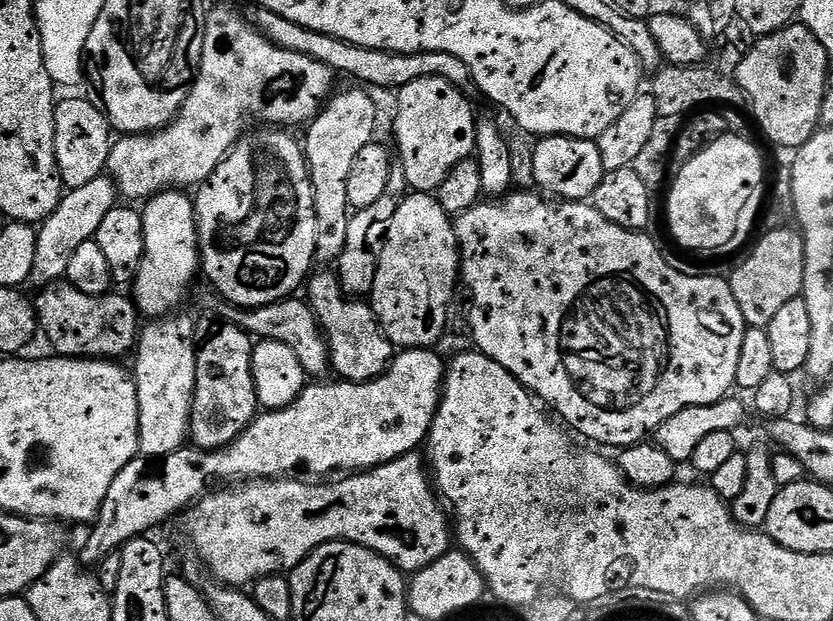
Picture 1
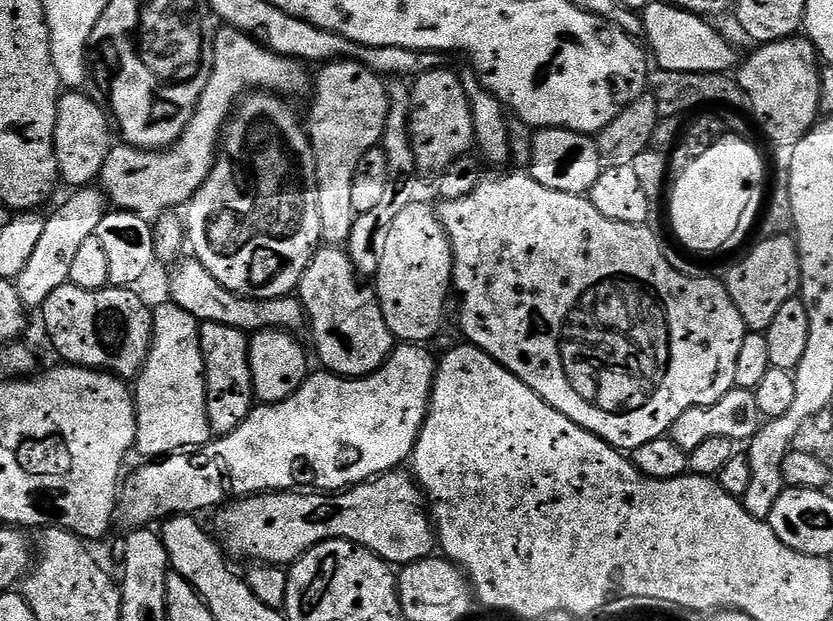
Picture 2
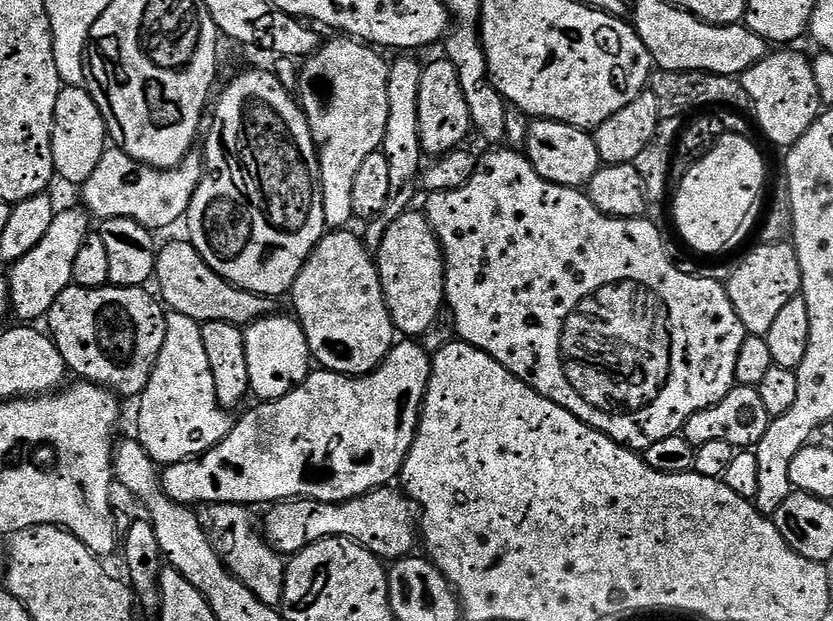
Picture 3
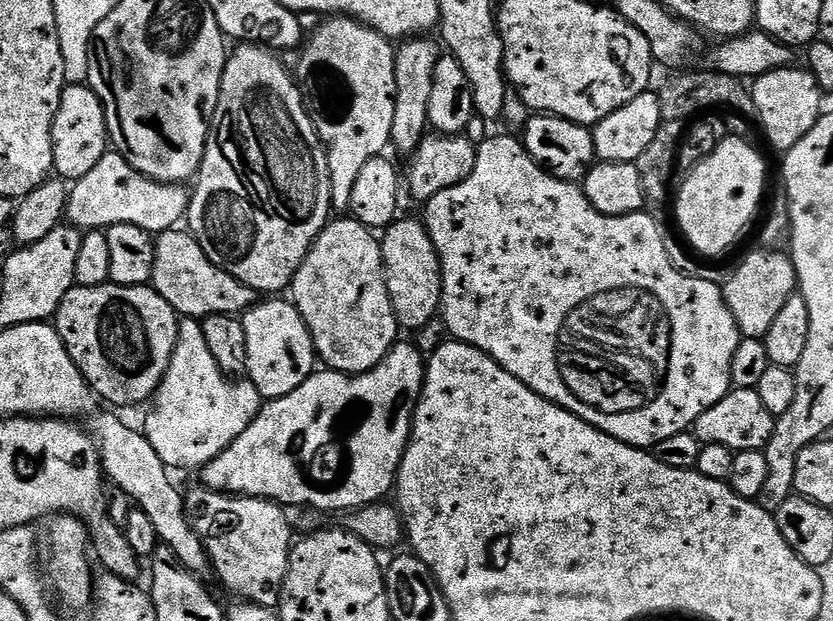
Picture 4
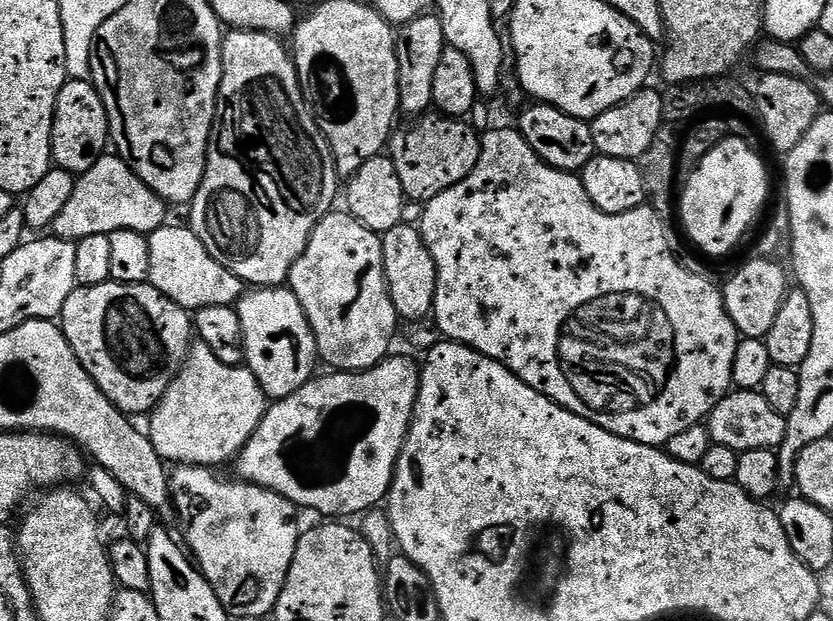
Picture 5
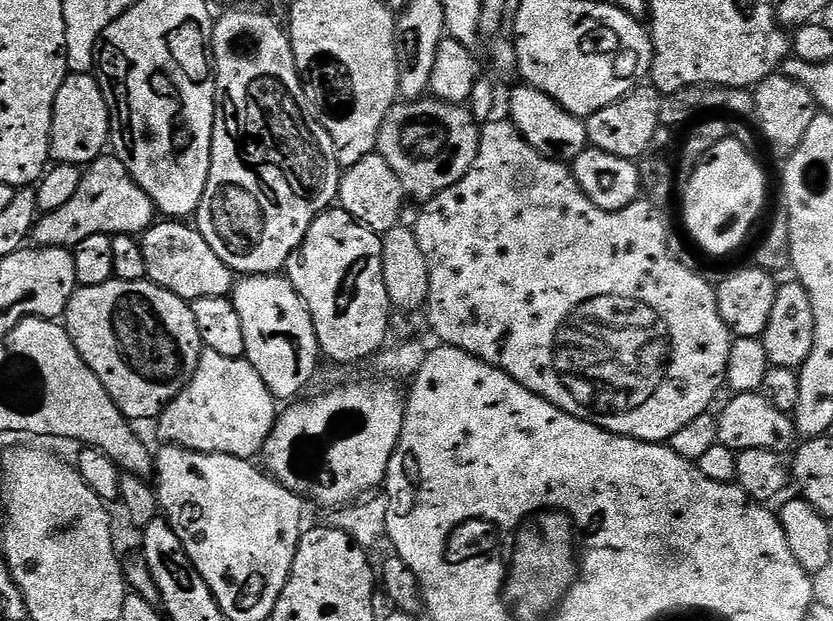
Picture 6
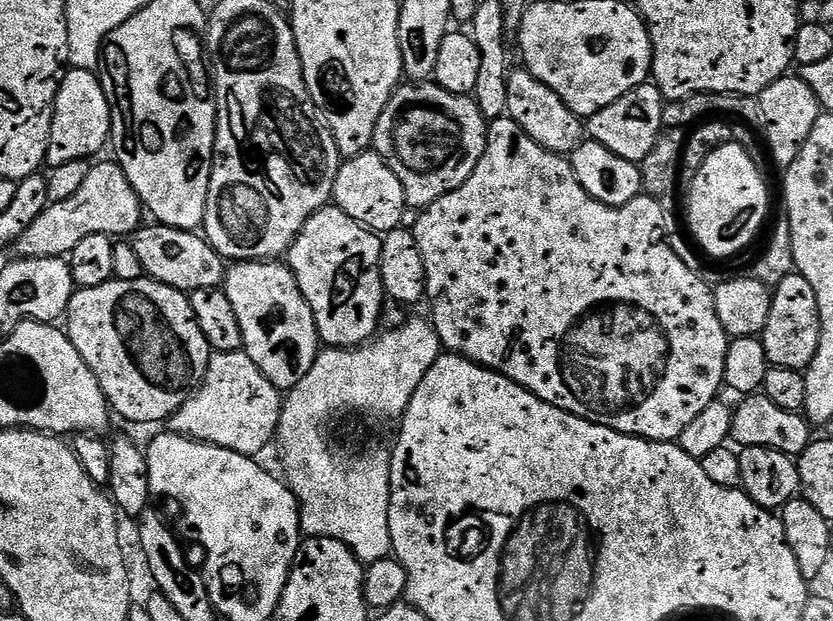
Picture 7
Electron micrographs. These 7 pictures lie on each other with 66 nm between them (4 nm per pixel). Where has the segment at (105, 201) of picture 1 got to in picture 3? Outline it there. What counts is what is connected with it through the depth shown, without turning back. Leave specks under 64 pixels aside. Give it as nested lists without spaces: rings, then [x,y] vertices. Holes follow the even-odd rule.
[[[83,207],[68,208],[57,211],[54,222],[50,222],[50,230],[46,230],[46,238],[26,254],[19,262],[11,265],[7,273],[10,282],[10,298],[12,299],[12,312],[20,322],[40,322],[45,319],[54,306],[58,294],[72,284],[74,274],[74,258],[82,242],[86,242],[90,231],[90,216]]]

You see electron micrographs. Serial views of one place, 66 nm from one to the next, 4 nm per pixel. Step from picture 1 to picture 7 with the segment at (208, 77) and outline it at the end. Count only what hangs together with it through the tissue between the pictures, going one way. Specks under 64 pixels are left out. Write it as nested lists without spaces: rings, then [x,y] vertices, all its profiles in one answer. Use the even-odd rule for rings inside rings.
[[[115,162],[109,164],[92,164],[90,174],[86,174],[86,182],[70,198],[49,203],[22,238],[18,238],[14,245],[14,252],[20,258],[50,258],[67,257],[90,234],[106,234],[113,238],[128,238],[137,228],[141,227],[140,212],[142,205],[134,186],[126,178],[120,165]]]

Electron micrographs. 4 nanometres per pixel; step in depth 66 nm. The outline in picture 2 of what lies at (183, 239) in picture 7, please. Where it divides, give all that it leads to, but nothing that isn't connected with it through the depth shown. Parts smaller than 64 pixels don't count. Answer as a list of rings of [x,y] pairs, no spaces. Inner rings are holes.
[[[195,258],[181,259],[173,268],[176,269],[168,280],[167,295],[171,302],[192,314],[199,322],[234,326],[249,334],[273,330],[296,334],[299,333],[300,327],[302,329],[305,327],[304,307],[295,295],[278,298],[239,296],[226,290],[226,286],[222,286],[222,282],[218,282],[218,278],[214,278],[214,274],[210,274],[210,270],[206,270],[206,266],[202,266],[202,262]]]

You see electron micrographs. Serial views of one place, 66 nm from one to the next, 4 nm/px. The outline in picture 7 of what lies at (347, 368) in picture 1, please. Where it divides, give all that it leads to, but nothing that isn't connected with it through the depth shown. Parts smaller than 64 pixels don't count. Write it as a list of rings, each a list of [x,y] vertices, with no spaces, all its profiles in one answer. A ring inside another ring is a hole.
[[[325,206],[319,208],[310,219],[306,222],[306,226],[302,226],[302,230],[296,235],[295,242],[286,253],[286,263],[288,269],[294,274],[294,278],[298,282],[298,286],[302,290],[302,294],[306,298],[306,302],[310,306],[310,310],[314,314],[314,322],[316,323],[316,333],[320,335],[321,345],[330,348],[358,348],[362,344],[368,343],[377,335],[379,324],[379,314],[382,310],[385,300],[384,283],[380,277],[380,241],[381,237],[375,232],[371,232],[368,228],[363,228],[354,218],[350,218],[350,214],[346,214],[341,208],[335,206]]]

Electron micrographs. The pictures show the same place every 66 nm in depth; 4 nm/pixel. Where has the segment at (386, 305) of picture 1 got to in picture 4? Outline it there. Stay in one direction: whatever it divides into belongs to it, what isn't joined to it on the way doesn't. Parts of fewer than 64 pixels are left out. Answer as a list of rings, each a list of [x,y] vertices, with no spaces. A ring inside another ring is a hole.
[[[397,219],[388,225],[382,236],[384,277],[390,294],[396,323],[401,329],[417,330],[437,319],[440,311],[440,259],[428,229],[419,219]]]

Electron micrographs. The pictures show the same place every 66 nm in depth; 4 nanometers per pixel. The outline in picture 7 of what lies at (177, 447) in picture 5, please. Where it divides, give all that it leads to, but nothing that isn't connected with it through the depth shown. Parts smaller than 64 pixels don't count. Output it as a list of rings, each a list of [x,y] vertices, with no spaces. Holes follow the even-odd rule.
[[[243,350],[215,352],[211,356],[207,376],[197,389],[197,393],[176,411],[168,421],[169,431],[180,436],[190,437],[192,440],[202,441],[203,444],[222,446],[224,449],[234,450],[243,456],[257,457],[277,435],[283,395],[268,378],[255,366],[254,360],[248,352]]]

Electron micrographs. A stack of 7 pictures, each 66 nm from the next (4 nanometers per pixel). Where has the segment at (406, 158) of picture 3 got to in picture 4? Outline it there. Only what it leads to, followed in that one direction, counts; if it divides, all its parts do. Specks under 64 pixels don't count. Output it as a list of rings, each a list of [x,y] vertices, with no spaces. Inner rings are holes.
[[[408,38],[396,48],[394,62],[394,126],[392,127],[393,149],[411,154],[415,152],[429,131],[430,89],[434,86],[434,66],[438,59],[437,41],[432,38]]]

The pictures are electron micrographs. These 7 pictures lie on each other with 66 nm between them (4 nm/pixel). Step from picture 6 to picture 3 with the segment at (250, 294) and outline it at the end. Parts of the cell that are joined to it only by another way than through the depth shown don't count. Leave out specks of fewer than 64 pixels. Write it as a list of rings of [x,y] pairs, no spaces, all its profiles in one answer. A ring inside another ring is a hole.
[[[267,316],[243,329],[246,370],[250,374],[248,387],[251,395],[257,396],[257,401],[277,400],[290,394],[299,384],[304,383],[309,372],[313,371],[314,357],[306,342],[306,334],[300,321],[288,316]]]

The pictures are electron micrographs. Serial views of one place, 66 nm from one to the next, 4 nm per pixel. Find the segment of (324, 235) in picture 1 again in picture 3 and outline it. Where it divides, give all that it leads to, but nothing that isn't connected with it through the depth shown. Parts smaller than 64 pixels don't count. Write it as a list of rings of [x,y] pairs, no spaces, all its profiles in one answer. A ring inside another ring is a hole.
[[[343,34],[335,37],[337,40],[325,39],[320,47],[303,61],[304,69],[300,72],[300,92],[298,91],[298,103],[304,110],[304,117],[308,119],[308,125],[312,131],[314,142],[318,145],[320,154],[320,189],[322,190],[322,214],[324,215],[324,223],[329,229],[344,230],[349,227],[348,223],[354,220],[354,201],[353,187],[354,174],[358,174],[358,170],[362,167],[362,162],[366,162],[366,158],[370,158],[370,154],[381,151],[384,146],[384,135],[386,134],[386,118],[390,118],[390,97],[386,94],[386,82],[388,81],[388,65],[387,59],[383,60],[381,53],[377,51],[373,45],[363,43],[355,38],[349,38]]]

